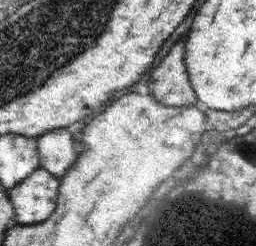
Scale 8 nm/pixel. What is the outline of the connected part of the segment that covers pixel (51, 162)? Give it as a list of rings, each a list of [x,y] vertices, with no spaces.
[[[58,128],[37,137],[40,167],[61,179],[78,157],[69,128]]]

